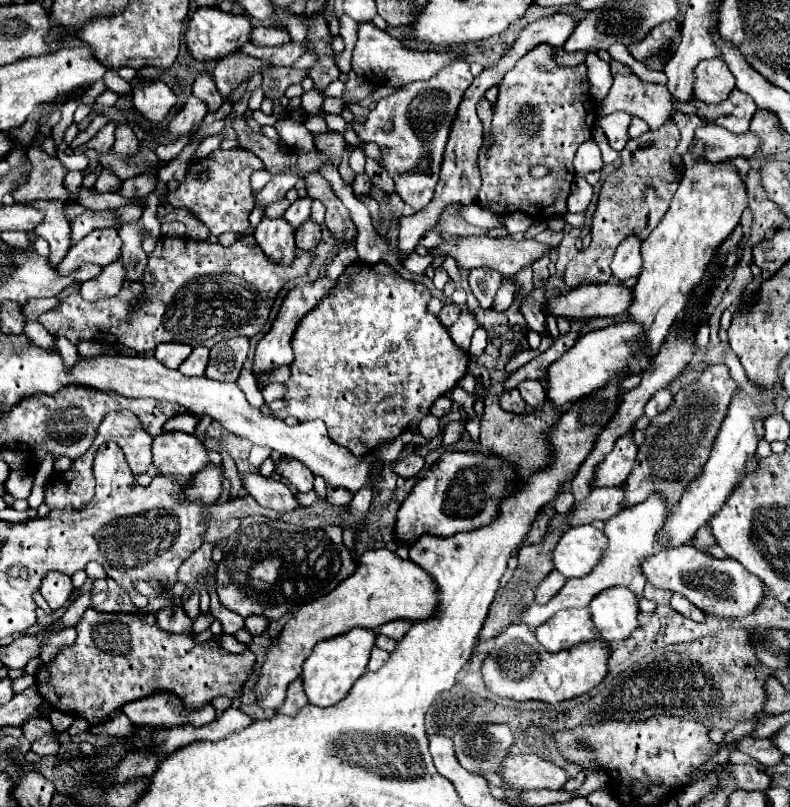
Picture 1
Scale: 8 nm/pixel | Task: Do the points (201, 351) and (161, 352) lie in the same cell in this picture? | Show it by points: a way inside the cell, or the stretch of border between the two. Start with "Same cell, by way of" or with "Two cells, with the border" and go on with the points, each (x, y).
Two cells, with the border (178, 369), (178, 366), (180, 366), (182, 362), (186, 361), (186, 358), (188, 358), (188, 356), (192, 353), (193, 349)

